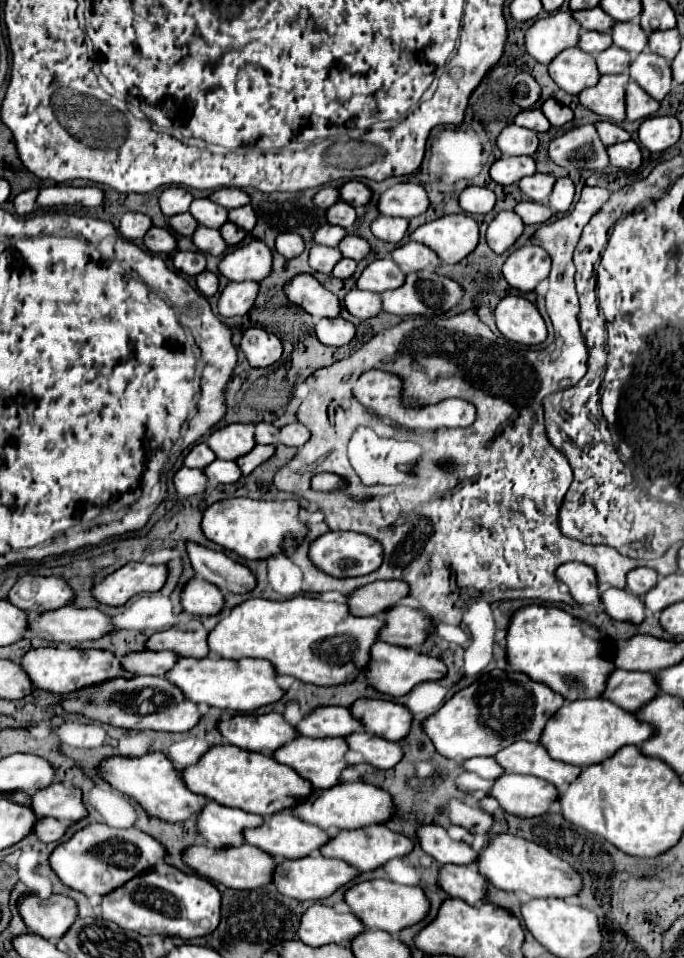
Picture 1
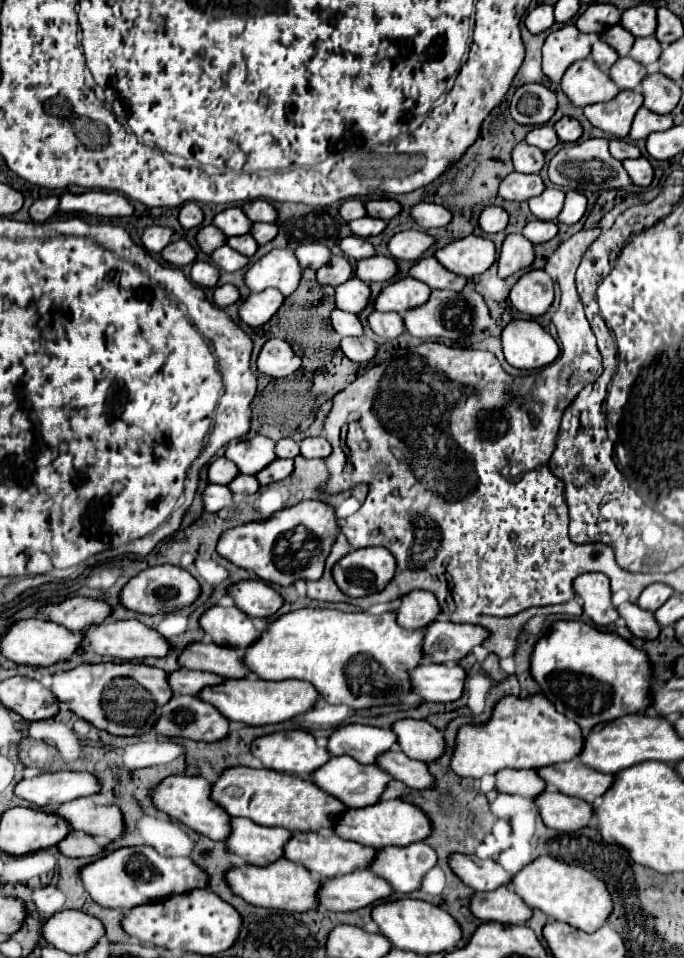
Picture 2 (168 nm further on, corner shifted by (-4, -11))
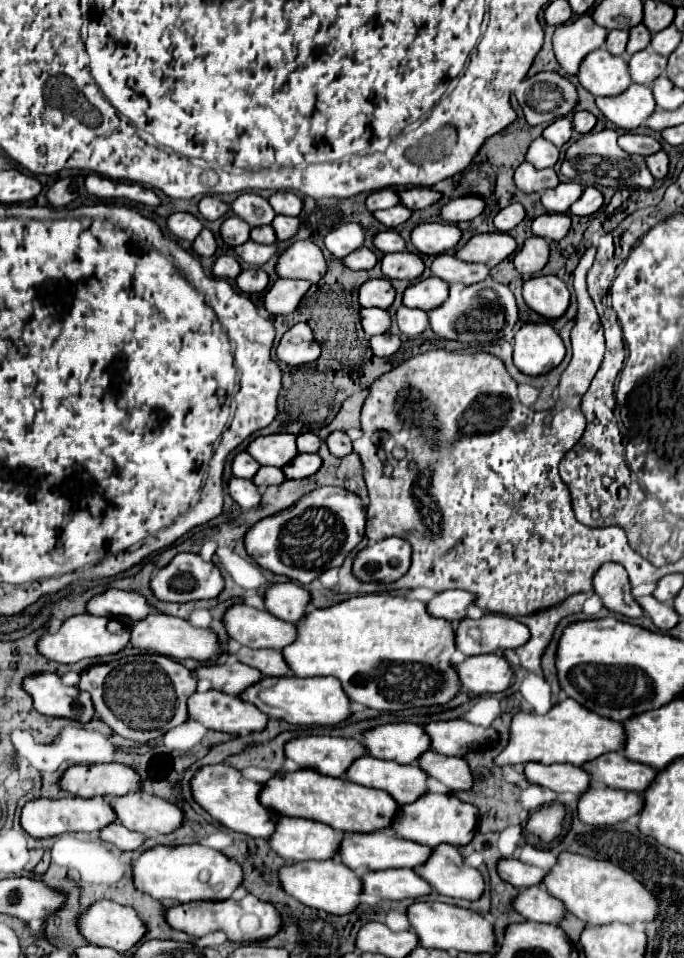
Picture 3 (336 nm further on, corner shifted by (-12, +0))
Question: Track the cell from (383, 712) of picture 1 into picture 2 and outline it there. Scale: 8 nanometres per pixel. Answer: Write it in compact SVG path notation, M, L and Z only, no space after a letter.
M402 719L392 725L392 731L398 735L398 749L418 761L436 761L446 751L444 733L430 725L428 721Z

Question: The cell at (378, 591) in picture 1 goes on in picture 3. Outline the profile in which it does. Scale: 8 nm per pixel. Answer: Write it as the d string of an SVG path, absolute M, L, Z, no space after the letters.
M444 590L426 604L426 610L432 616L444 618L448 622L460 622L464 618L464 610L472 604L472 600L474 596L466 590Z

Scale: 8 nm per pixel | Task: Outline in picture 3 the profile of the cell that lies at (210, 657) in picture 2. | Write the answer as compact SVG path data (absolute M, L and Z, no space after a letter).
M242 648L242 660L244 660L244 664L260 670L264 676L290 674L290 668L286 666L286 662L282 658L282 652L278 652L278 650Z

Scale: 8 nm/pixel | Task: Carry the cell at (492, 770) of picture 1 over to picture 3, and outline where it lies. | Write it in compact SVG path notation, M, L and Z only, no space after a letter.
M528 762L524 764L524 776L528 782L536 782L554 792L582 794L590 786L590 776L572 764Z

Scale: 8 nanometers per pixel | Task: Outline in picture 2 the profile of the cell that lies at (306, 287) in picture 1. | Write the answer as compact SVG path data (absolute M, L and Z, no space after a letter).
M340 309L332 311L332 327L342 335L342 337L360 337L364 333L364 327L360 319L354 313L346 313Z

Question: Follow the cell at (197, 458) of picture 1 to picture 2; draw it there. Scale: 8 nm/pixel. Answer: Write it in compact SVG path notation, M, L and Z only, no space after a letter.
M226 457L216 459L216 461L210 463L210 467L208 467L208 479L210 479L210 483L228 485L230 481L234 481L236 475L238 475L238 467L236 467L230 459L226 459Z

